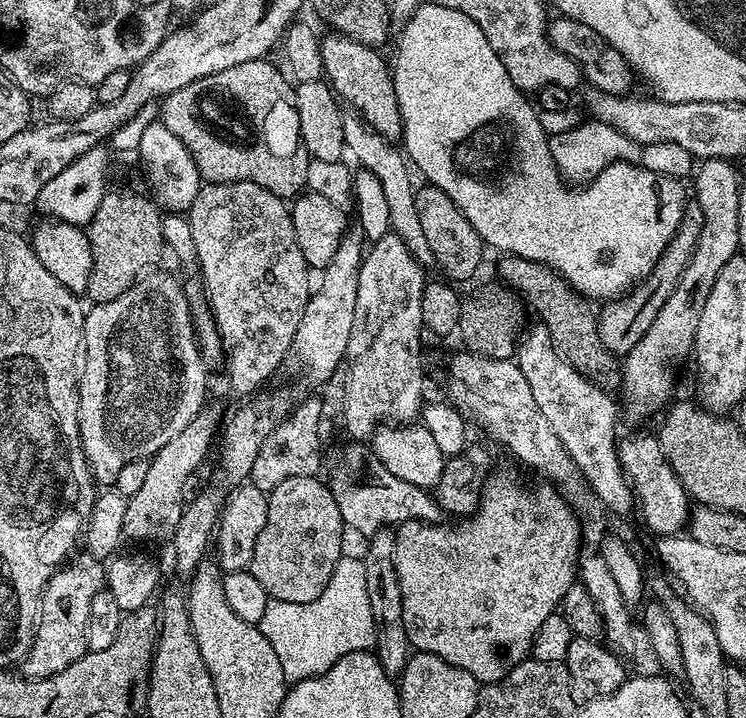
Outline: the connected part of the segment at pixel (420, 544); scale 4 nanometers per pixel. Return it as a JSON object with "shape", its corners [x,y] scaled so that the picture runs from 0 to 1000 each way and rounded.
{"shape":[[[665,663],[653,670],[647,675],[643,688],[643,703],[639,705],[637,713],[631,714],[626,721],[613,723],[610,727],[601,727],[606,730],[595,730],[597,727],[575,727],[572,724],[546,724],[543,730],[535,731],[529,737],[531,742],[531,798],[534,799],[534,816],[539,816],[539,861],[544,872],[544,883],[547,884],[547,896],[559,908],[575,908],[576,911],[587,911],[587,916],[592,916],[598,922],[603,922],[603,928],[614,928],[619,933],[630,937],[639,950],[645,954],[661,953],[664,947],[670,947],[690,925],[700,923],[701,919],[709,918],[713,905],[713,890],[716,883],[721,883],[721,872],[727,872],[727,866],[732,866],[732,861],[737,861],[740,852],[747,851],[751,844],[751,837],[755,836],[759,822],[764,822],[767,813],[773,812],[775,808],[775,781],[780,773],[777,765],[777,727],[779,720],[768,712],[768,708],[751,691],[749,684],[744,678],[731,677],[724,680],[720,685],[706,685],[702,680],[696,680],[686,669],[680,669],[676,663]]]}

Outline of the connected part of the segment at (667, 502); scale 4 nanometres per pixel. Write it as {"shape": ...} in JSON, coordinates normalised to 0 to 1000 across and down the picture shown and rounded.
{"shape":[[[878,606],[842,607],[830,614],[831,648],[842,675],[847,678],[850,708],[863,723],[863,730],[883,748],[908,745],[921,731],[925,712],[922,684],[909,671],[909,660],[893,643],[887,632],[887,621]]]}

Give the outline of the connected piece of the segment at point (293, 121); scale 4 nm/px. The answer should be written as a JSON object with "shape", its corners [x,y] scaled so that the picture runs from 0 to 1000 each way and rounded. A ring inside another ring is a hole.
{"shape":[[[355,81],[340,86],[324,86],[324,92],[308,92],[308,97],[292,97],[292,103],[265,109],[260,114],[255,114],[255,120],[244,120],[244,125],[233,125],[228,132],[218,135],[217,143],[213,146],[213,166],[218,169],[223,180],[228,181],[259,217],[264,235],[268,238],[269,252],[282,256],[291,256],[292,253],[340,253],[377,276],[395,276],[409,266],[410,231],[416,219],[413,210],[405,205],[402,198],[397,125],[393,113],[379,100],[381,107],[362,85],[363,82]]]}

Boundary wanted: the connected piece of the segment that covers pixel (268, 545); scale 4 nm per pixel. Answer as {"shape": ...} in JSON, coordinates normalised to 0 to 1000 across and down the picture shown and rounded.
{"shape":[[[424,663],[405,666],[383,666],[383,671],[373,671],[367,682],[358,687],[359,709],[357,710],[357,733],[351,733],[351,744],[346,744],[346,756],[340,760],[336,797],[346,811],[351,811],[351,822],[366,836],[409,841],[421,838],[432,822],[442,811],[442,799],[448,799],[448,788],[453,788],[461,763],[461,741],[464,731],[453,710],[453,699],[448,694],[444,678],[434,674]]]}

